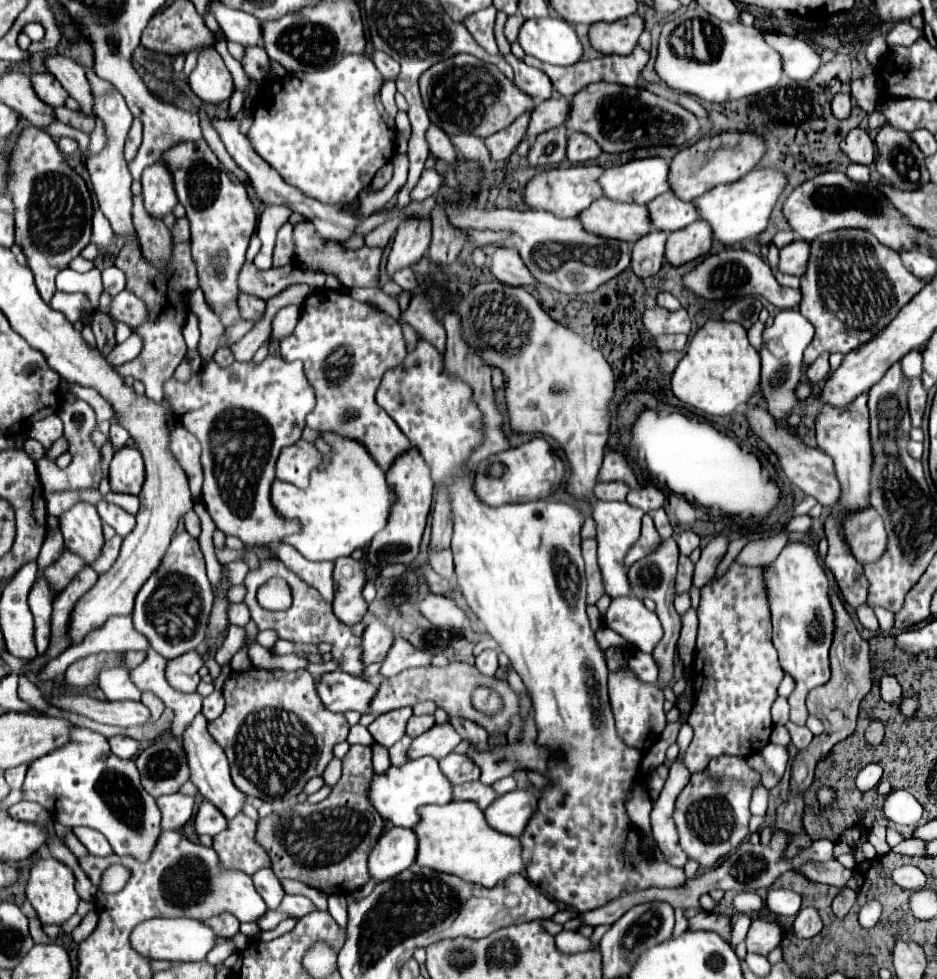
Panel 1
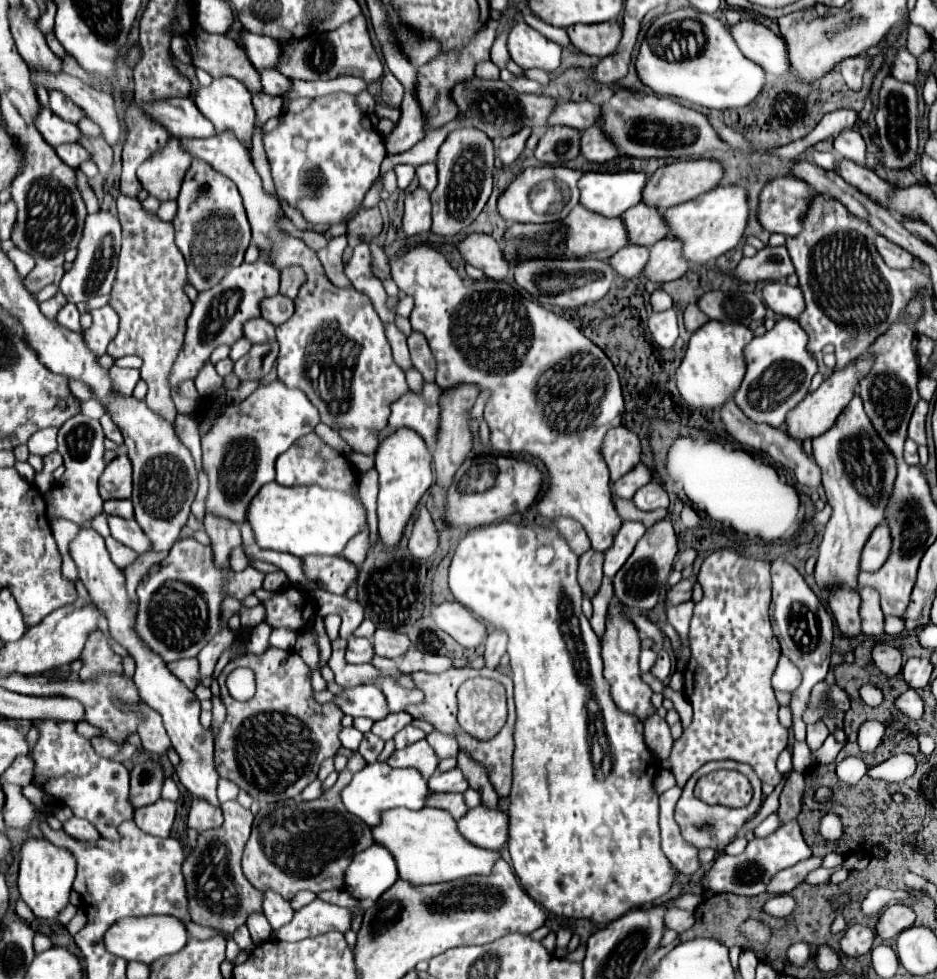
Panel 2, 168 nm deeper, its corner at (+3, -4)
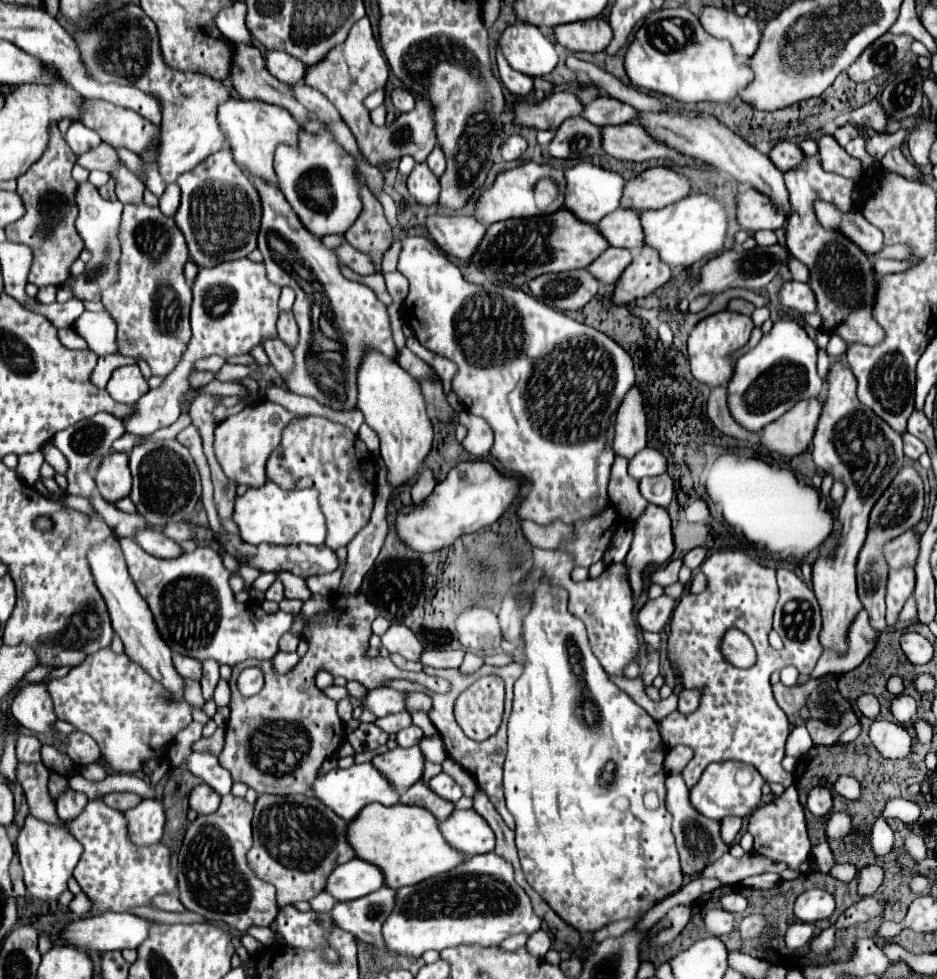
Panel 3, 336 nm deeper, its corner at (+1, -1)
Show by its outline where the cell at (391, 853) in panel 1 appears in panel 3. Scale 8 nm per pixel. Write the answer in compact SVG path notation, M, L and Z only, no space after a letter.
M359 858L349 860L335 868L325 884L325 892L335 898L335 902L349 902L367 896L383 886L383 874L377 866L363 862Z

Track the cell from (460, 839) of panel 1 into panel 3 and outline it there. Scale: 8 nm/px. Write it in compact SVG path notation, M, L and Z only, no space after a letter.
M367 804L357 820L349 822L349 842L357 852L359 860L369 860L385 872L385 886L403 888L419 884L435 874L447 872L465 860L461 852L455 852L439 832L439 822L421 806L383 806Z

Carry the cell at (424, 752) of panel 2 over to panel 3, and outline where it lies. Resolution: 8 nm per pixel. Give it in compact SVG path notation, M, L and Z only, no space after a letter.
M397 746L395 750L389 750L371 760L373 768L377 768L399 792L407 790L409 786L413 786L415 782L421 780L423 762L425 762L425 758L423 758L419 746L413 746L407 750Z

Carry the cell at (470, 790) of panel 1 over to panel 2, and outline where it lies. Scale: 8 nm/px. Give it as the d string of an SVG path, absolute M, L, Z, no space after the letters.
M431 793L429 799L427 799L427 807L445 809L455 819L461 819L469 811L469 807L467 807L467 803L465 803L461 793Z

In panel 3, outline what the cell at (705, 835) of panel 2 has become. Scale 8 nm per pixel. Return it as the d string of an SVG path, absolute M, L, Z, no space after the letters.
M715 762L709 764L701 780L691 788L693 806L707 818L723 820L725 816L751 816L751 812L761 804L761 788L765 780L751 764L741 762Z

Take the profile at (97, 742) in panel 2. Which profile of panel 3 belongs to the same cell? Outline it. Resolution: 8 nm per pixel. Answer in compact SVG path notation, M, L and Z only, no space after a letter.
M71 732L71 734L67 734L67 738L63 740L63 744L67 748L67 756L73 762L81 764L81 766L97 762L99 756L101 756L97 742L91 736L83 734L83 732Z

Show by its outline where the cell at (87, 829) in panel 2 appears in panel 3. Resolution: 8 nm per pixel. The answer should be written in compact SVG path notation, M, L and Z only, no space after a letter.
M69 786L55 798L55 806L57 806L57 816L63 820L63 822L71 822L75 820L81 810L85 808L87 804L87 796L83 792L75 792L71 790Z

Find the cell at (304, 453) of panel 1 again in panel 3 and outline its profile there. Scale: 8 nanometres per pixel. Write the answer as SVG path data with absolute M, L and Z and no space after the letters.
M321 416L295 418L281 434L281 444L269 456L265 474L283 490L313 488L319 492L319 504L327 506L325 546L337 550L347 546L355 534L369 522L375 500L375 458L347 426Z

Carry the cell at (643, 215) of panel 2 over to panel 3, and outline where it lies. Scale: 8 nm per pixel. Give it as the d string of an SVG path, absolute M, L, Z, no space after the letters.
M617 208L617 212L611 212L597 222L595 228L601 232L601 236L605 236L605 240L609 240L611 246L627 250L641 250L643 246L643 230L637 210Z

